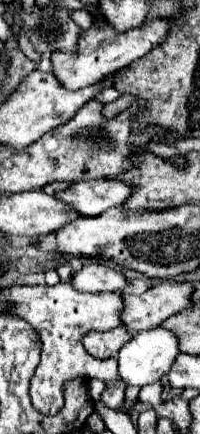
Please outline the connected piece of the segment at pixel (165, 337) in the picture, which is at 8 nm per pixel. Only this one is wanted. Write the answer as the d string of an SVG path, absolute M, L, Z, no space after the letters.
M159 325L159 327L147 329L147 331L139 331L131 339L131 343L125 343L119 351L121 381L127 385L137 385L137 387L143 387L145 383L155 383L171 371L179 353L181 353L179 351L179 337L171 329L165 329Z

